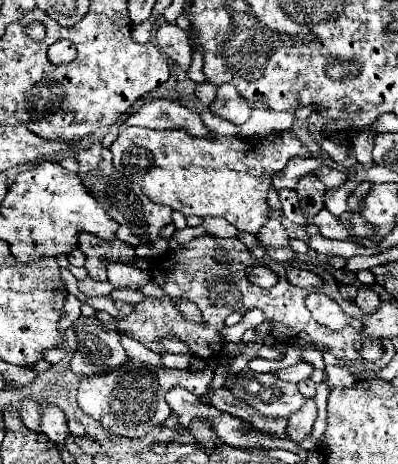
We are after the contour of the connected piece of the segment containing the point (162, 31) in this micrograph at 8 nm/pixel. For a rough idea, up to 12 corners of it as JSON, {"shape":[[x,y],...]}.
{"shape":[[162,23],[156,31],[160,51],[184,71],[192,65],[188,29]]}

